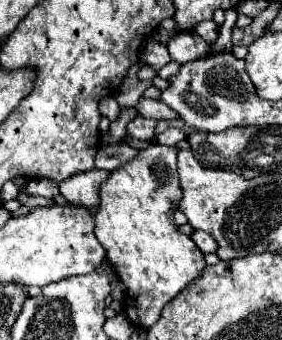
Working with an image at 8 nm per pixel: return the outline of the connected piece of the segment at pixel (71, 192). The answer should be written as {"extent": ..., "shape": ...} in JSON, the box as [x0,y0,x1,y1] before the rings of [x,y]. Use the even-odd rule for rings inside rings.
{"extent":[60,169,108,211],"shape":[[[92,169],[82,175],[72,175],[72,179],[66,179],[60,183],[60,195],[68,205],[84,207],[92,211],[100,203],[98,189],[106,177],[108,177],[108,171],[100,171],[100,169]]]}

